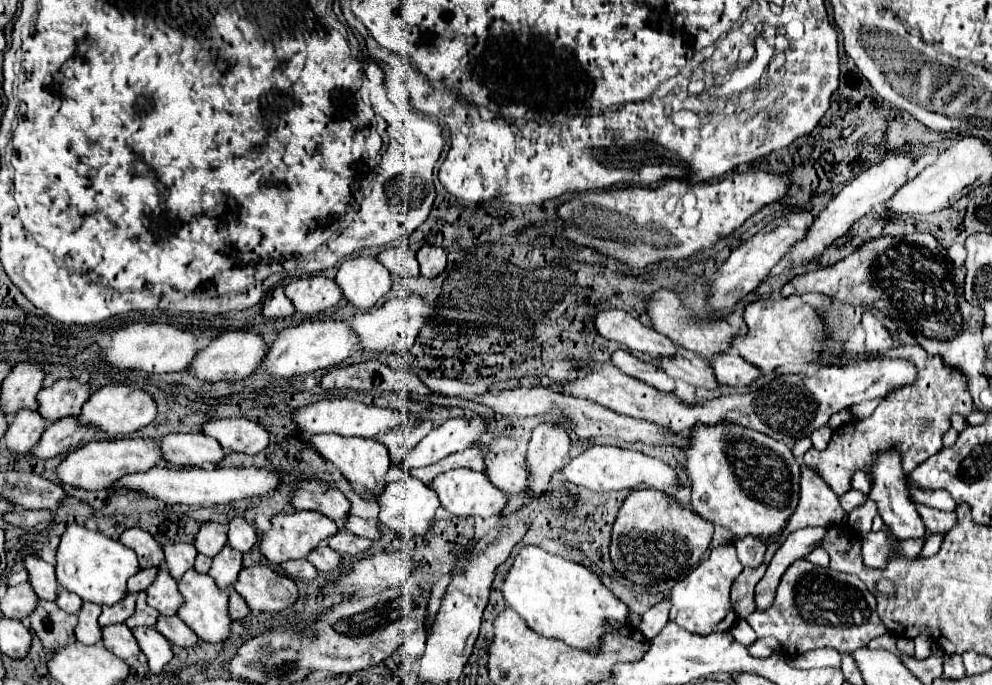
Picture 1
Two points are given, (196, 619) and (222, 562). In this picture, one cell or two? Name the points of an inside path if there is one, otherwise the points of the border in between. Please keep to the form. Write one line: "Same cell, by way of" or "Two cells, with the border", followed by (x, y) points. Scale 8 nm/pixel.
Two cells, with the border (208, 574), (215, 580), (215, 583), (217, 584), (217, 587), (220, 590), (228, 592)

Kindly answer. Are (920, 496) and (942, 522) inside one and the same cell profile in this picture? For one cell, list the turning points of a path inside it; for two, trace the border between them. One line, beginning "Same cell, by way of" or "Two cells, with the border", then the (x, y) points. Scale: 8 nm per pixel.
Two cells, with the border (916, 504), (926, 505), (946, 512), (955, 512)

